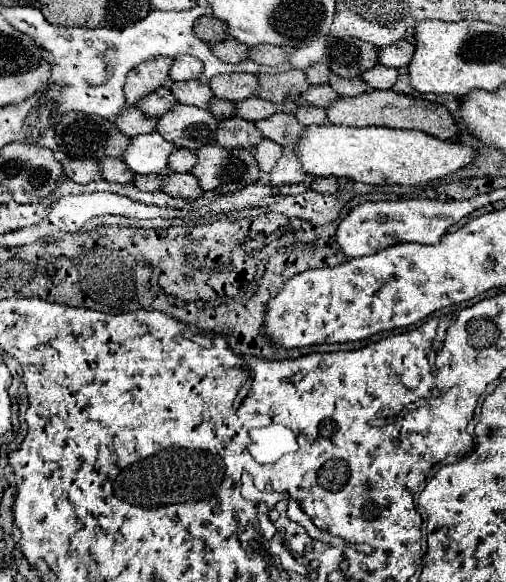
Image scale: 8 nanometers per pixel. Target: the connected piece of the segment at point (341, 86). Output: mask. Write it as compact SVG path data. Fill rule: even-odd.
M338 79L334 85L334 91L342 97L356 97L368 91L368 83L364 83L364 79Z

